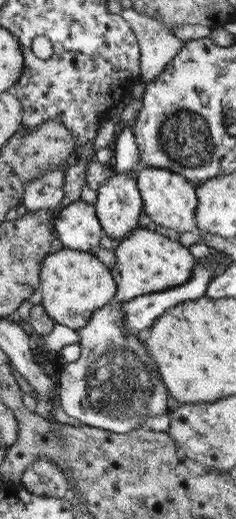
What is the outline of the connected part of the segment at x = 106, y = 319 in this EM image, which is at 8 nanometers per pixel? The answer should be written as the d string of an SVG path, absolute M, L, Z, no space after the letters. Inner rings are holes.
M109 302L97 308L89 320L75 330L79 335L79 357L75 362L63 363L57 374L61 410L82 425L117 434L142 428L145 417L169 411L167 390L163 390L151 358L147 358L143 335L127 334L121 326L123 303Z

